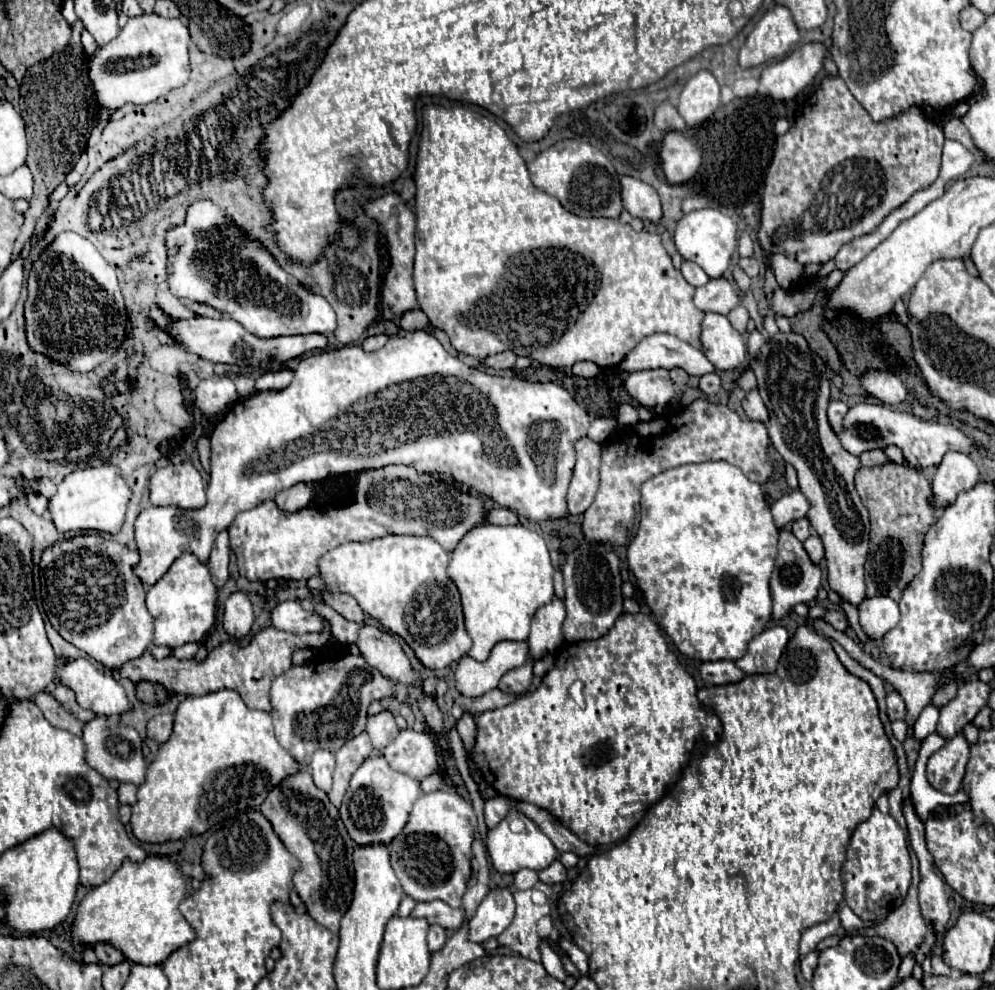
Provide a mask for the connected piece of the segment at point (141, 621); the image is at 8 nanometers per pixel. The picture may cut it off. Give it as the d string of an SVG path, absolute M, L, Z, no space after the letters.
M93 532L93 534L87 534L87 536L75 536L75 538L71 538L71 540L61 540L61 542L53 544L51 548L47 548L47 550L43 552L41 564L39 564L39 566L41 566L43 610L45 610L47 618L49 618L49 622L53 624L53 628L55 628L67 642L71 642L71 644L77 646L79 650L85 650L91 658L95 658L101 666L105 666L105 668L109 668L109 670L117 670L117 668L121 668L125 662L143 656L143 652L147 650L149 642L153 642L153 618L151 618L151 614L149 614L149 610L147 610L147 606L145 606L145 590L143 590L141 580L139 580L139 578L135 576L135 572L133 572L133 566L135 566L135 562L137 562L135 556L137 556L137 552L131 552L131 550L127 550L125 546L121 546L121 544L117 544L117 542L109 540L109 538L103 538L103 536L99 536L97 532Z

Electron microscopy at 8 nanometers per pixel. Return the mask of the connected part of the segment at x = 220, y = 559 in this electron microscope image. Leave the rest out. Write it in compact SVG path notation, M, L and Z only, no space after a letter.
M221 530L215 540L215 546L211 550L211 556L209 556L209 568L211 568L213 580L217 586L223 586L225 580L229 578L229 572L227 572L229 550L231 550L229 548L229 534L227 534L227 530Z

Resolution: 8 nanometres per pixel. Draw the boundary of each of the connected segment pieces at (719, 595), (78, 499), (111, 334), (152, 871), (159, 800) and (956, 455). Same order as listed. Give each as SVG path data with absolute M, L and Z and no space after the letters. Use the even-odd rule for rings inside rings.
M725 460L685 464L665 470L641 486L641 522L637 536L627 546L629 568L645 596L657 624L687 658L739 660L749 640L771 622L769 578L775 566L779 530L771 518L761 486Z
M115 466L87 468L69 474L63 482L57 484L57 492L49 498L49 514L55 528L63 534L75 530L99 530L117 534L121 530L129 498L131 490Z
M59 234L39 254L27 278L25 332L31 350L69 366L73 372L89 372L117 350L127 324L123 294L109 262L81 234Z
M147 854L143 862L125 860L121 868L107 882L91 888L89 894L79 904L73 922L73 940L77 944L89 944L89 946L95 942L111 942L127 956L127 960L135 964L161 964L171 952L175 952L183 944L189 944L195 938L195 930L179 912L179 904L185 896L187 896L185 874L167 856Z
M223 688L203 696L187 696L173 714L173 732L169 740L159 744L147 768L145 782L139 786L137 804L132 806L131 830L137 840L151 844L205 834L211 826L235 812L259 808L271 788L297 770L299 764L275 738L269 714L247 708L235 690Z
M947 452L933 476L933 504L949 506L957 494L973 488L979 482L979 470L975 462L963 452Z

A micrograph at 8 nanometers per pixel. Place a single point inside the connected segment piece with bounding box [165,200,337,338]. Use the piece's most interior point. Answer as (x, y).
(247, 283)

